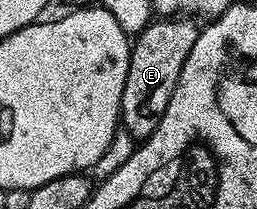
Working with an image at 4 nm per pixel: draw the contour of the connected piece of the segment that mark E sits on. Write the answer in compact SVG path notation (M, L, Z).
M158 17L147 23L143 31L137 32L133 40L120 123L135 141L146 139L154 132L156 125L160 125L160 117L164 117L164 109L168 109L168 101L172 101L180 69L184 69L184 61L188 53L192 53L200 30L199 24L193 22L197 23L190 17Z

